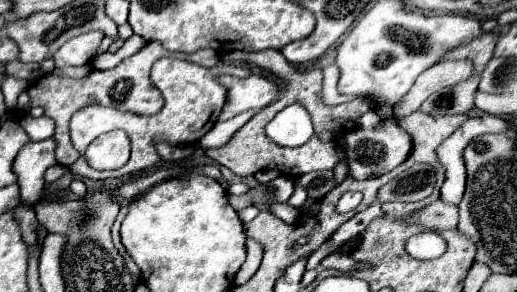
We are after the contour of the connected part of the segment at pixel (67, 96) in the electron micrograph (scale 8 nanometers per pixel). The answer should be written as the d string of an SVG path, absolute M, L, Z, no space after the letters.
M149 41L143 49L139 49L135 55L131 55L129 59L121 61L115 69L107 69L107 71L93 71L87 79L83 81L75 81L69 77L61 77L55 73L43 75L41 79L37 79L31 87L29 87L29 97L31 97L31 105L33 107L43 107L45 115L49 119L55 121L55 157L59 165L69 167L79 153L73 149L71 141L69 141L69 119L75 111L91 105L91 103L99 103L99 105L111 105L117 107L121 111L131 111L137 115L151 115L157 113L163 107L163 97L161 93L153 87L151 79L149 79L149 71L153 67L153 63L161 57L171 55L159 41Z

